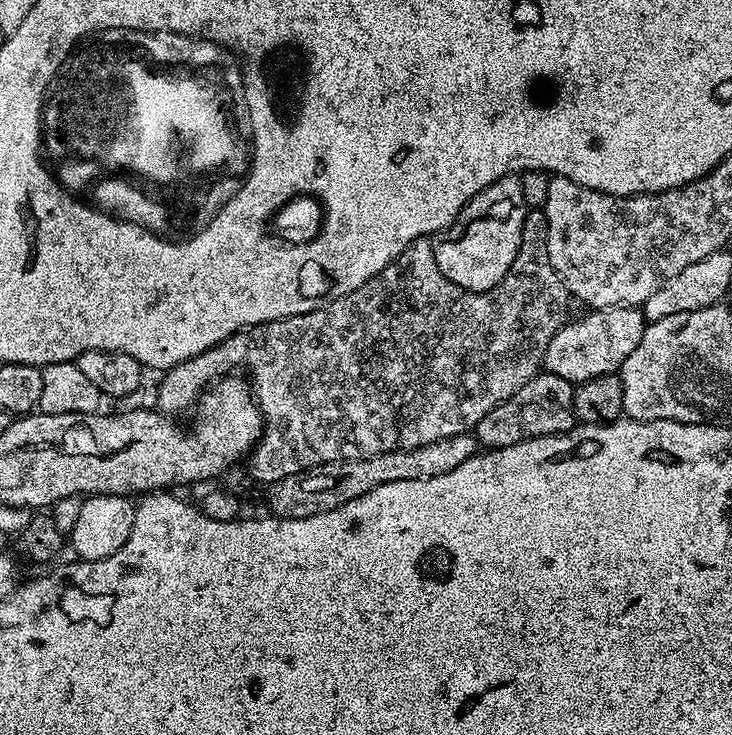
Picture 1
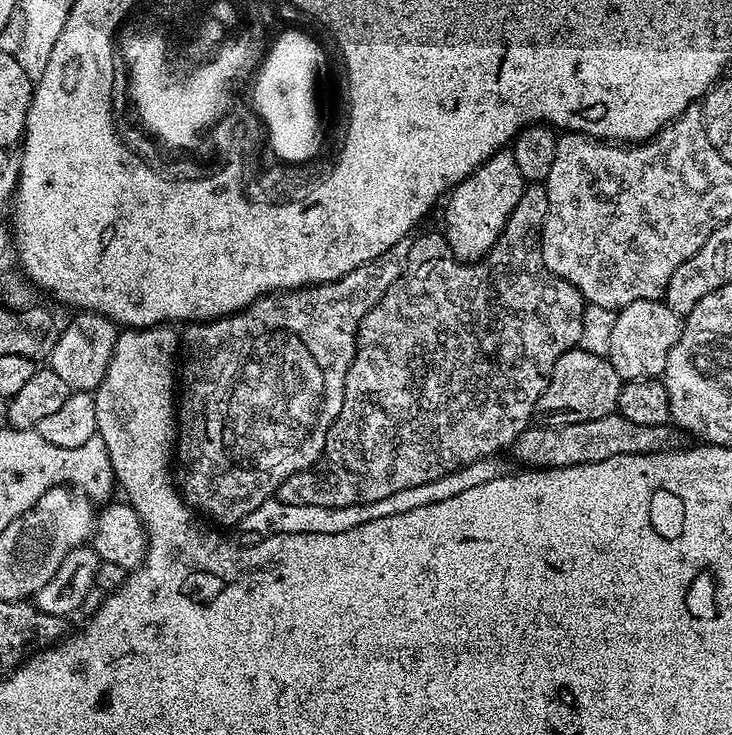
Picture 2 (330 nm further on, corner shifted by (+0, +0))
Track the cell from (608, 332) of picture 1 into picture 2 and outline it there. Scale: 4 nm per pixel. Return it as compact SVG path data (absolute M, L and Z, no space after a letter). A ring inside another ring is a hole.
M660 300L630 302L630 306L616 312L606 358L614 370L618 370L621 381L655 380L663 377L666 358L670 358L670 350L674 350L683 329L683 319Z

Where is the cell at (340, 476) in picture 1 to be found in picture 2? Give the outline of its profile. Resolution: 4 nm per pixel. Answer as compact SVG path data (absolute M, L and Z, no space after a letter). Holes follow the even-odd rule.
M619 414L594 418L590 422L574 422L561 428L536 427L530 426L522 434L518 434L510 449L510 455L528 470L597 464L606 462L606 458L618 458L626 454L667 452L675 445L672 443L678 437L677 429L668 424L638 426L638 422L630 422L630 418Z

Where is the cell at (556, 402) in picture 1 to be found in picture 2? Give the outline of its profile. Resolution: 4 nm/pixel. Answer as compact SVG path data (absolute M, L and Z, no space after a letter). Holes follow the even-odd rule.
M575 347L558 362L550 374L550 382L536 403L536 412L549 428L561 428L574 422L590 422L594 418L606 418L616 412L621 378L609 360L598 354L590 354L582 347Z

